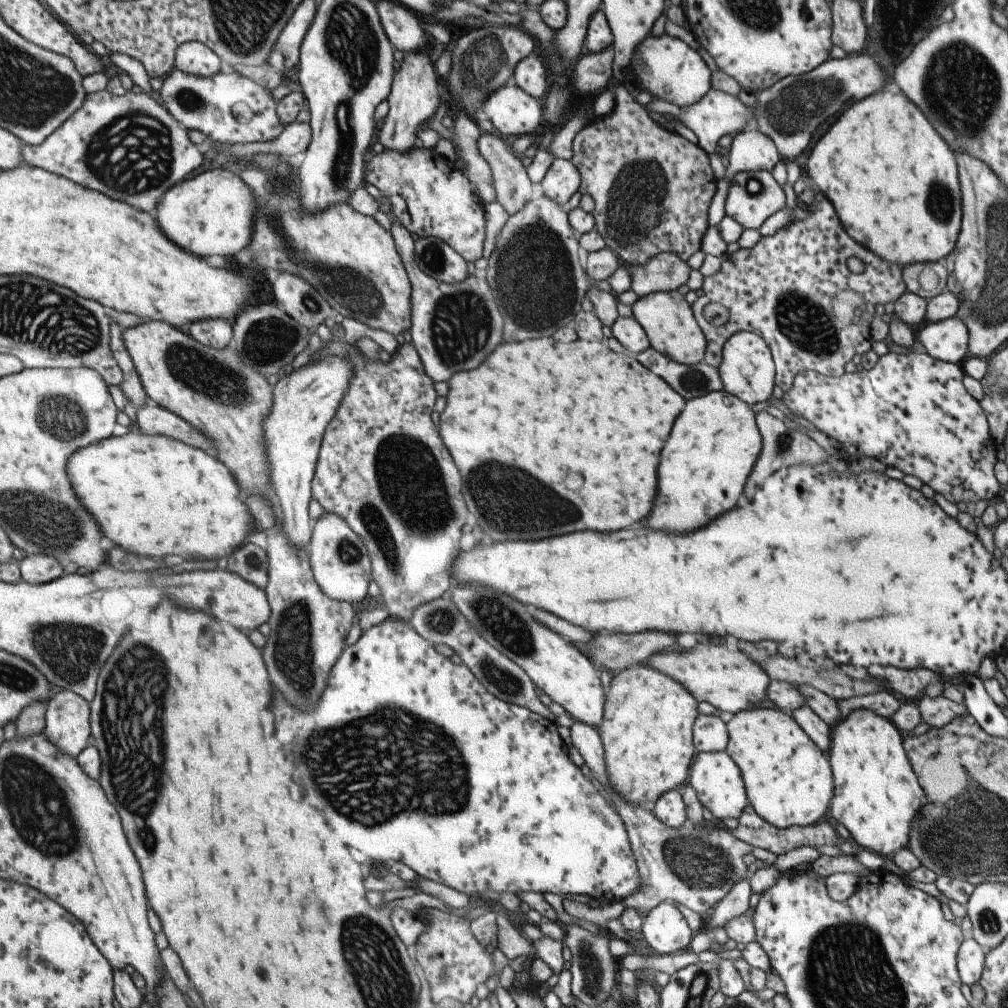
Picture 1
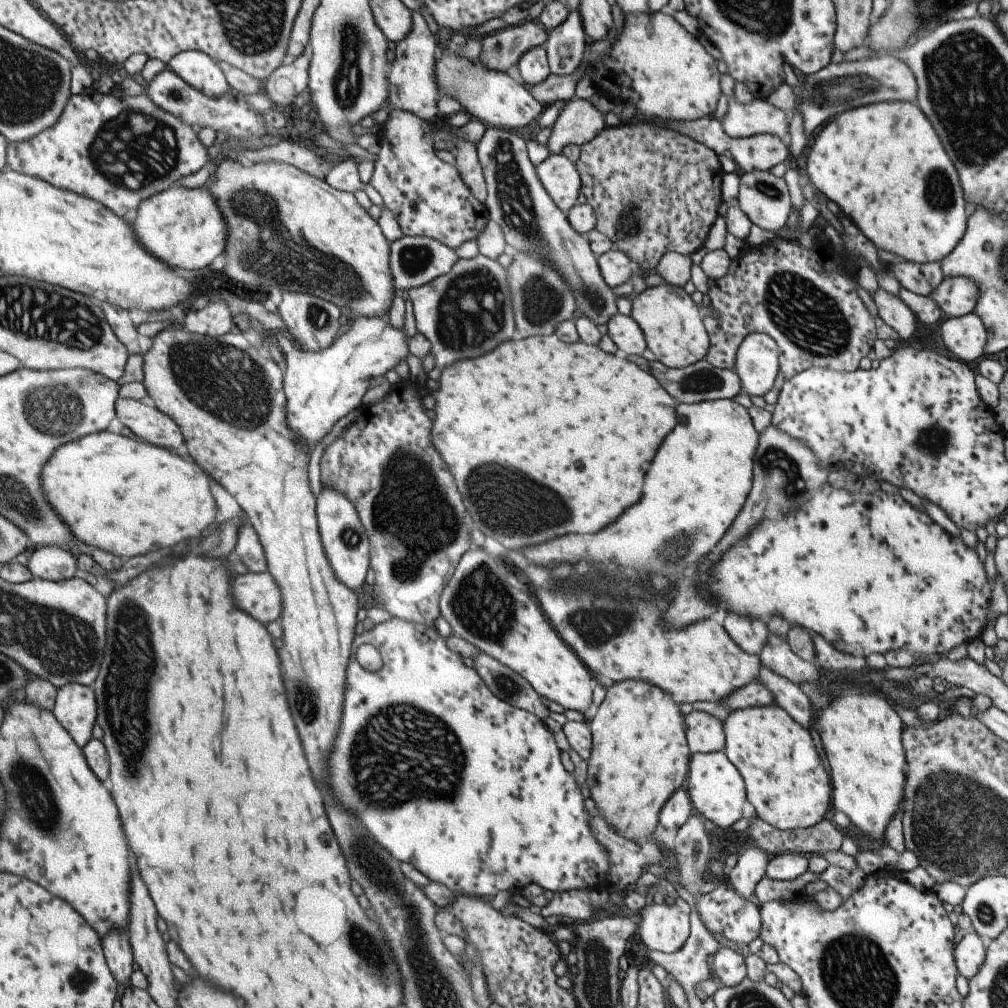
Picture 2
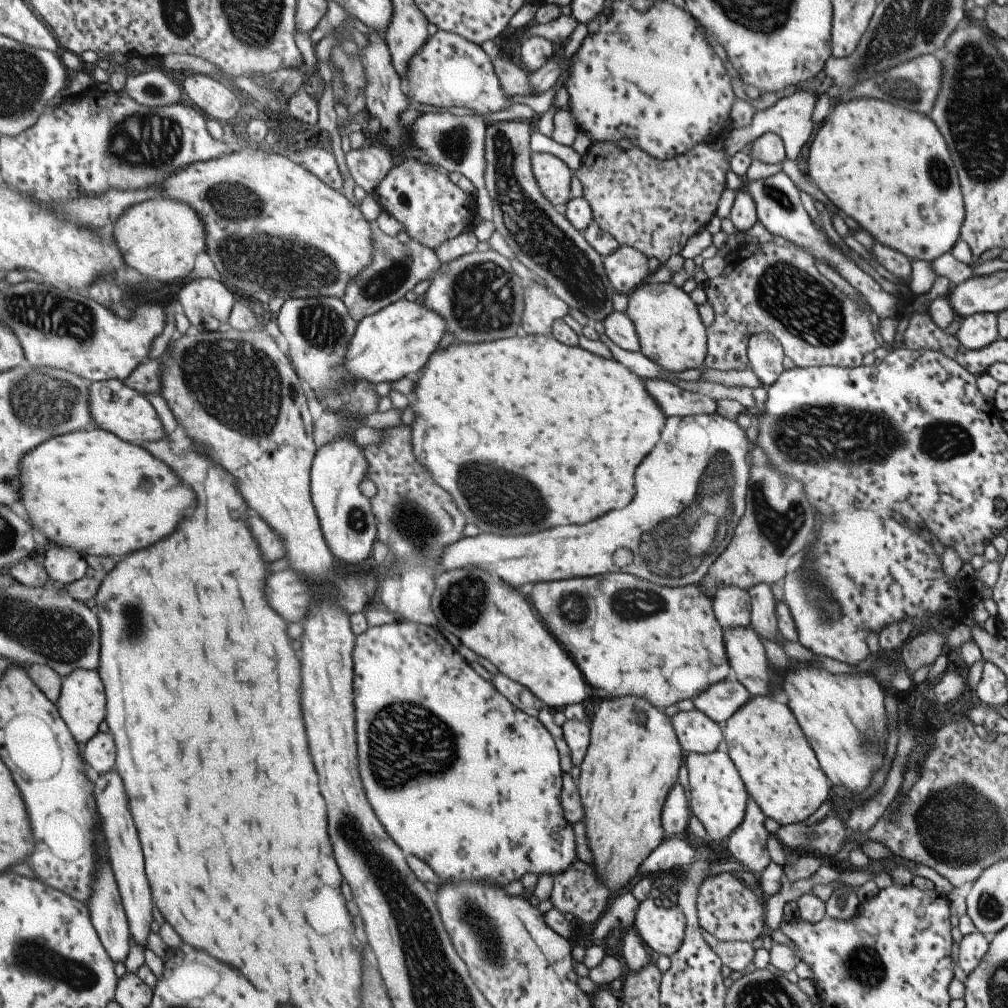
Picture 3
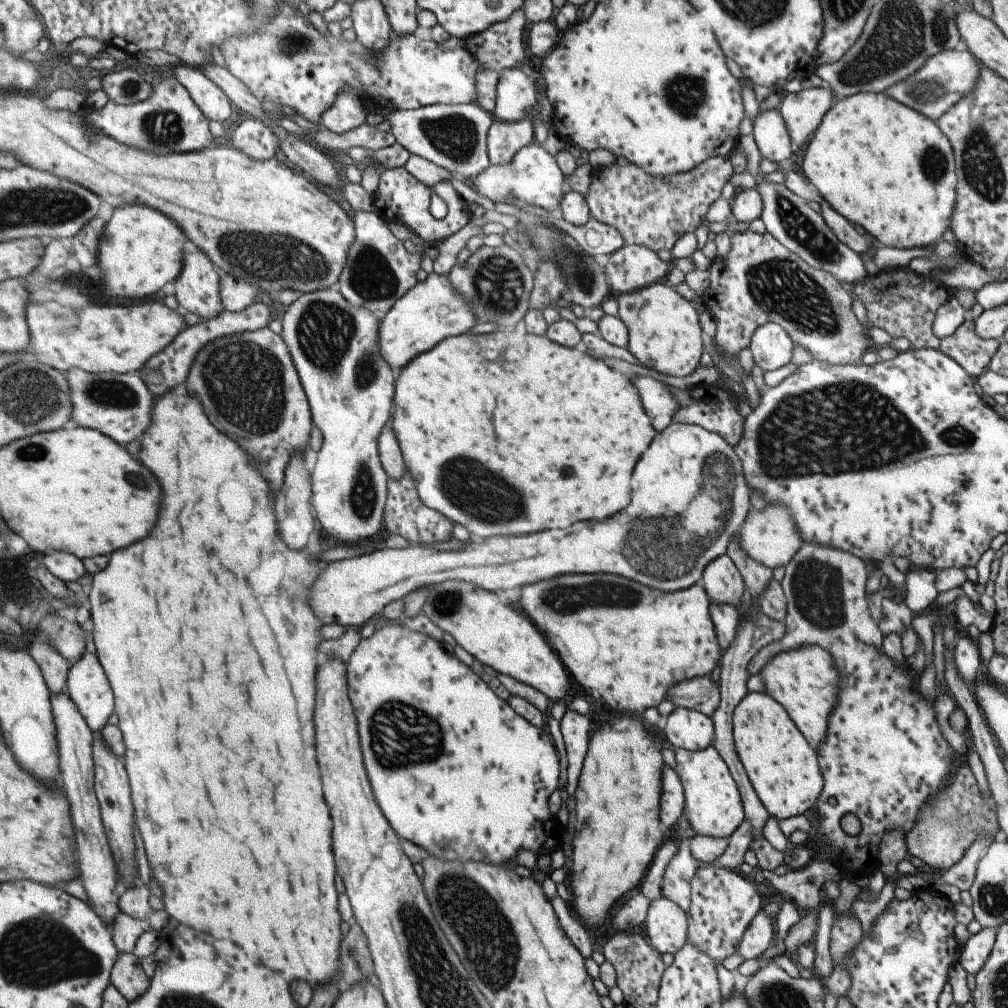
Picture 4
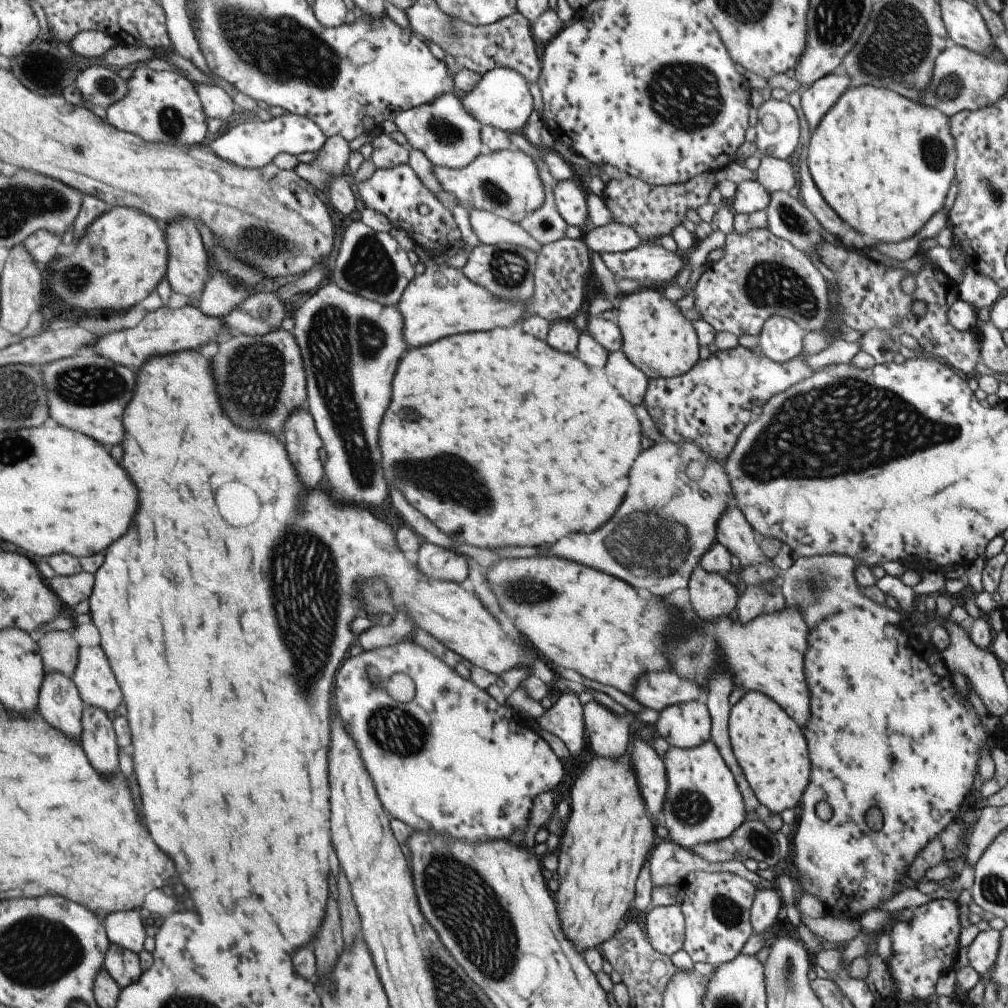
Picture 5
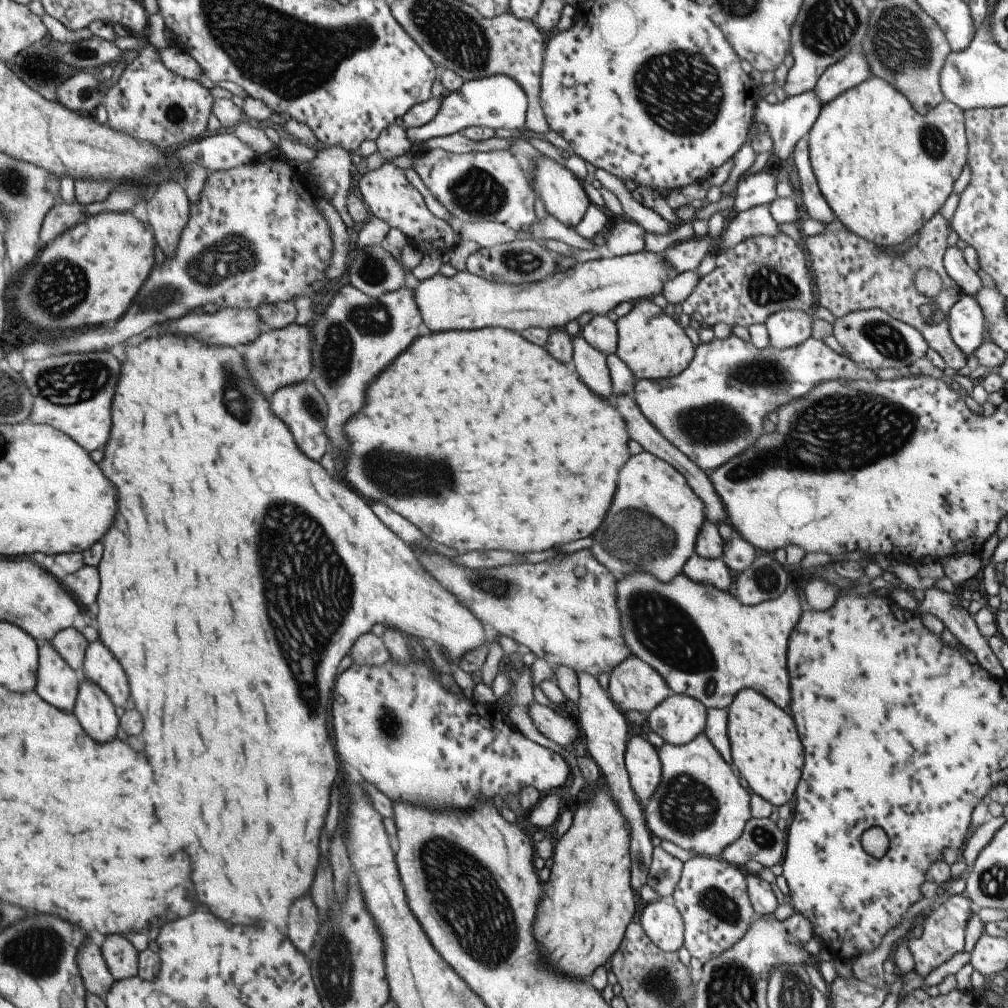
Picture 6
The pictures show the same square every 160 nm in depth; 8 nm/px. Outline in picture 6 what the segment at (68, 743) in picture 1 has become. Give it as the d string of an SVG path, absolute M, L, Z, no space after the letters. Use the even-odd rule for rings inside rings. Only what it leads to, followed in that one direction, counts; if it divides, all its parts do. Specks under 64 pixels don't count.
M99 640L87 645L79 677L97 685L114 706L123 706L123 702L129 696L127 680L119 662L109 654L109 650Z

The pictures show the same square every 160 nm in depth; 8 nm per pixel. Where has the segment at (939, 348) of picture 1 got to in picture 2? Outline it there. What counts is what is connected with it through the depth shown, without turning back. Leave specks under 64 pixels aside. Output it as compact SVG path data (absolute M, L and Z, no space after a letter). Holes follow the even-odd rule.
M973 311L941 321L939 334L945 348L964 363L978 360L984 354L986 328Z

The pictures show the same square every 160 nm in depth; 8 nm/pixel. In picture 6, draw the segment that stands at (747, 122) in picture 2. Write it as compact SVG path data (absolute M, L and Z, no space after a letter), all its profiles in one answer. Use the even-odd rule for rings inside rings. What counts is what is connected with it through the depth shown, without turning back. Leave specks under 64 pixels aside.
M859 48L828 66L817 79L813 90L821 106L870 76L869 63Z

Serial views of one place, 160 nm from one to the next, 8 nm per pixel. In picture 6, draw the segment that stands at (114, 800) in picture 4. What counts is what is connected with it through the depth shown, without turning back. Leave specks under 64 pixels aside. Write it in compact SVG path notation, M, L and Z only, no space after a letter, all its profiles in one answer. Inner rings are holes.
M79 677L78 691L72 713L80 727L98 743L113 740L118 718L109 697L91 681Z

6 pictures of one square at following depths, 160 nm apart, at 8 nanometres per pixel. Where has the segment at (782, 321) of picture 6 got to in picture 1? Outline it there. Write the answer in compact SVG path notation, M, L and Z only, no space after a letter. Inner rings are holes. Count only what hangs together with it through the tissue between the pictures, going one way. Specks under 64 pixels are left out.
M739 331L732 334L722 346L722 361L717 368L722 380L722 392L736 396L751 406L771 397L774 385L774 362L767 343L757 332Z

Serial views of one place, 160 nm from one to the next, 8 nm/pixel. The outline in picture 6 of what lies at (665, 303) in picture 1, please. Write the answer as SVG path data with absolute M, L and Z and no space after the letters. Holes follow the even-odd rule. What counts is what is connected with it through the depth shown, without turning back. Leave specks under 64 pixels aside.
M643 299L633 303L633 307L614 322L617 331L617 344L614 355L627 366L635 379L666 379L677 376L688 364L694 355L694 347L685 335L683 328L676 324L664 309L659 308L651 300Z

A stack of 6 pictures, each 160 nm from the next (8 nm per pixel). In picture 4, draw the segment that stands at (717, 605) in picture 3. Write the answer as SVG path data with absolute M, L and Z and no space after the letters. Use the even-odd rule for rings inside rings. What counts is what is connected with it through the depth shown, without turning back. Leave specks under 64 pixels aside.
M726 554L720 557L712 556L712 561L708 562L702 570L700 583L709 601L733 606L741 601L743 579Z

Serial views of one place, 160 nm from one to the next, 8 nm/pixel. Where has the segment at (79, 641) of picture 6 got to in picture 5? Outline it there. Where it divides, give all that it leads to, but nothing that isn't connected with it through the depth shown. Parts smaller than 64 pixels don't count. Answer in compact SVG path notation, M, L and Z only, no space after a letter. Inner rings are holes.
M45 631L36 637L44 672L59 671L68 677L74 674L78 644L69 631Z

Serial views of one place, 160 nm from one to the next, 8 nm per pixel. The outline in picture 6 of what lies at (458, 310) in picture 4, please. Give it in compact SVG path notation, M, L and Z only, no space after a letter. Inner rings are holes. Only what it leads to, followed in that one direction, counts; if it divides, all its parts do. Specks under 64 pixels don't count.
M641 250L616 257L604 254L599 259L575 262L543 280L523 285L488 281L467 270L456 272L451 277L437 273L419 281L413 296L420 310L423 331L436 333L483 327L503 327L516 333L529 327L551 331L563 329L567 322L576 320L583 313L606 315L619 302L651 300L653 296L661 294L663 283L670 274L679 273L675 273L660 254Z

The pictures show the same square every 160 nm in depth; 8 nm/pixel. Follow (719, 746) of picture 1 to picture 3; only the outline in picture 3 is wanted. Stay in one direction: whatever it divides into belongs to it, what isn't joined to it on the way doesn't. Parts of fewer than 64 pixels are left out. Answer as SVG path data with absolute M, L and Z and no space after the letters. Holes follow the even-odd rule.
M695 708L678 711L668 719L679 746L685 752L707 754L721 742L721 725Z

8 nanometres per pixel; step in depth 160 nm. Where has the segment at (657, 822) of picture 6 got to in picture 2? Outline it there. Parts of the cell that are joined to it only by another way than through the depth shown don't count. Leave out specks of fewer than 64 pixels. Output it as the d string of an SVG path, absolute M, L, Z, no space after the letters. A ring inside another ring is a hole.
M724 751L714 753L692 753L688 762L687 792L693 810L713 822L715 827L725 830L737 822L743 814L746 792L740 772L725 756Z

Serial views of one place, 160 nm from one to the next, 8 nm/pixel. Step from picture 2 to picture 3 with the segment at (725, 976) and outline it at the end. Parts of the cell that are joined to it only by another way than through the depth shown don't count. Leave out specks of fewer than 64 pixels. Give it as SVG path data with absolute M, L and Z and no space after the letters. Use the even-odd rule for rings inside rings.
M699 928L699 933L709 945L709 948L719 957L722 964L728 966L732 971L743 970L747 964L752 962L755 949L753 949L751 941L721 942L701 928Z

